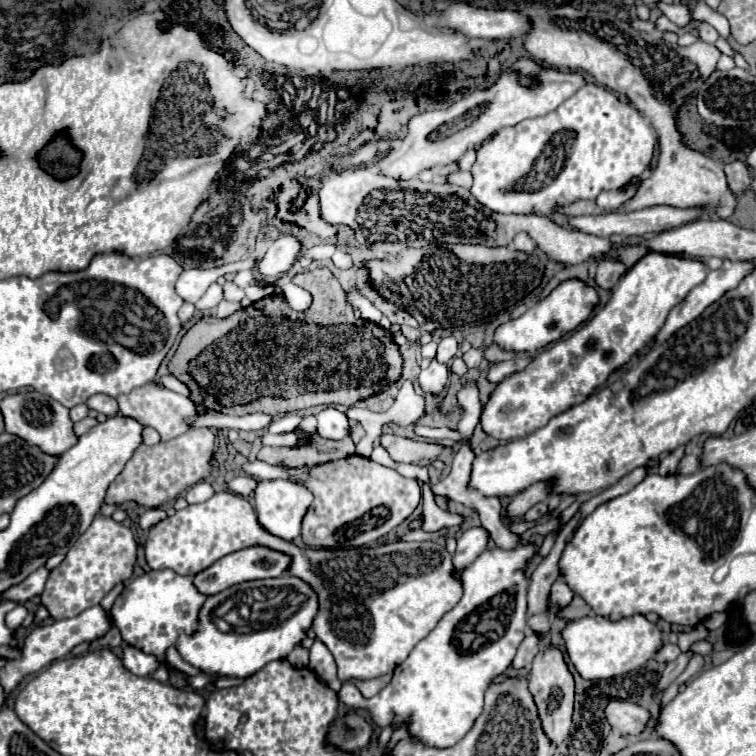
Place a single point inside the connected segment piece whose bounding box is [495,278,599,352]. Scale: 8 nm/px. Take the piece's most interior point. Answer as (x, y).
(571, 303)

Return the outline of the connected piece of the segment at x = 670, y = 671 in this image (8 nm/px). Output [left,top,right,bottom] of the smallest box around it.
[657,650,693,690]

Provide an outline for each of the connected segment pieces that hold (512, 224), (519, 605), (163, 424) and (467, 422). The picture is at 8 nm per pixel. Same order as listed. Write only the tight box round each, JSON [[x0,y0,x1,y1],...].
[[483,208,611,264],[339,542,537,748],[117,382,199,440],[457,384,481,440]]

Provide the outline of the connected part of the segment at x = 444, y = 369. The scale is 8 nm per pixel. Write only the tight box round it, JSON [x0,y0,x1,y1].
[419,360,449,396]

